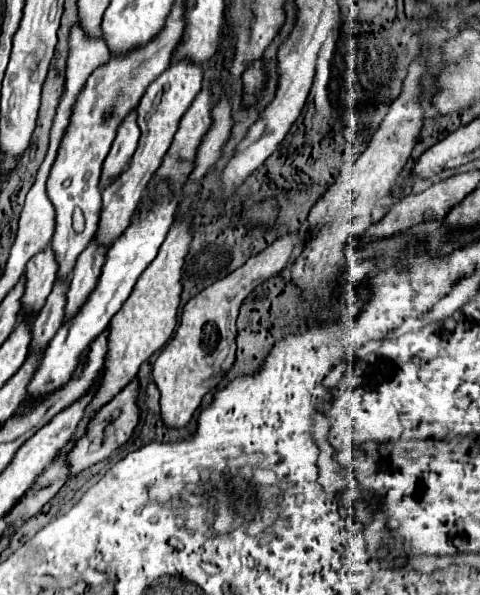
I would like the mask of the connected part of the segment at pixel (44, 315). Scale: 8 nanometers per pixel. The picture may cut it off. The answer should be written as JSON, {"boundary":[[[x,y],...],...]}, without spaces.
{"boundary":[[[54,282],[54,288],[52,288],[44,308],[40,310],[40,314],[36,316],[36,320],[32,324],[32,332],[30,332],[32,340],[30,340],[28,356],[38,356],[48,348],[50,340],[62,326],[62,308],[64,306],[66,306],[66,284],[62,284],[62,288],[58,288],[58,282]]]}

